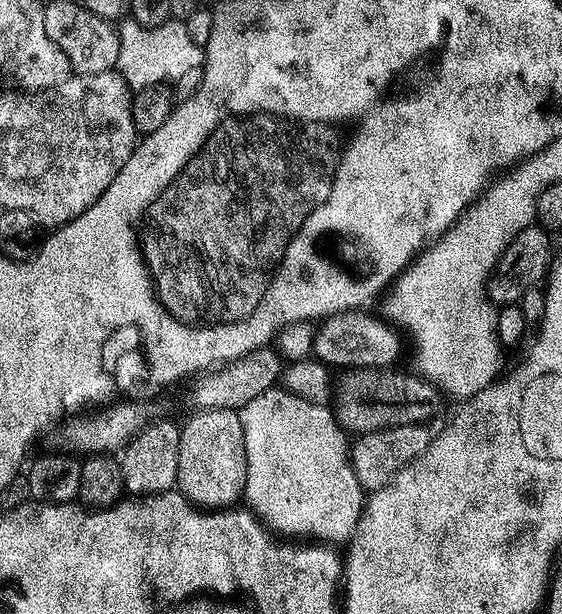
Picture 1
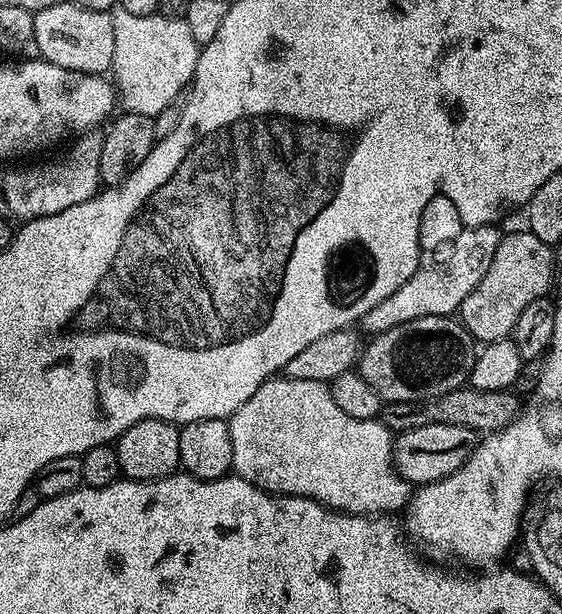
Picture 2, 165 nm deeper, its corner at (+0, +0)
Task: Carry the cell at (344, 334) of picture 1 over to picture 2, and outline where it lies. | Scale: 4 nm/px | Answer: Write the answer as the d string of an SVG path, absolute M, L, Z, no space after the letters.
M451 315L416 318L373 335L363 345L358 371L370 386L374 386L381 401L418 404L465 387L474 370L477 351L477 341L459 319Z

